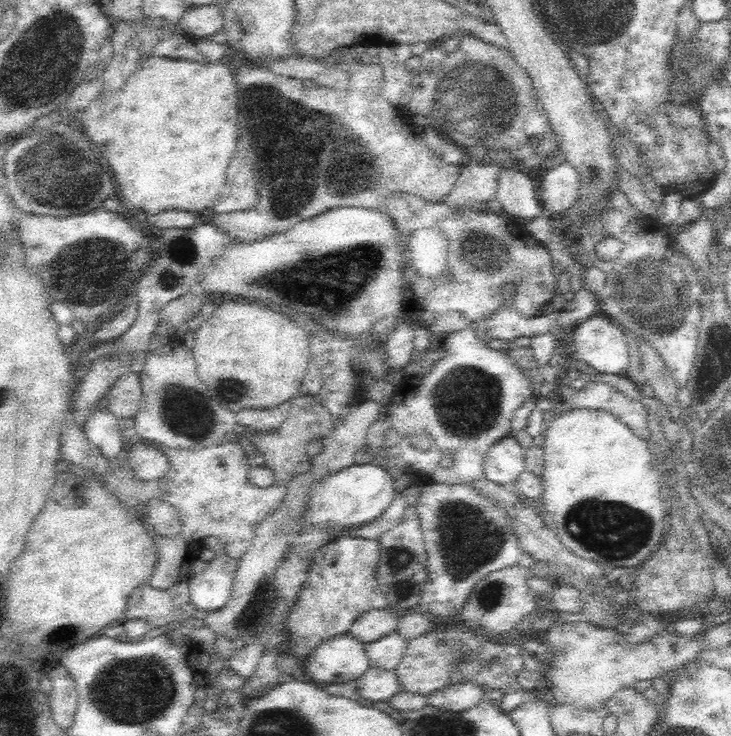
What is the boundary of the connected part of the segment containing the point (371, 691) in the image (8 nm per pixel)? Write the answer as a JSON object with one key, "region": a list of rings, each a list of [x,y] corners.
{"region":[[[370,667],[357,678],[357,692],[366,700],[390,700],[401,690],[400,681],[394,671]]]}

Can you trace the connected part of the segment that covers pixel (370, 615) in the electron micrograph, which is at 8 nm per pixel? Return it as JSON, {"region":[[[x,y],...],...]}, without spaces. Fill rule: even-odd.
{"region":[[[372,609],[359,617],[350,628],[350,636],[362,643],[377,641],[396,631],[401,612],[398,609]]]}

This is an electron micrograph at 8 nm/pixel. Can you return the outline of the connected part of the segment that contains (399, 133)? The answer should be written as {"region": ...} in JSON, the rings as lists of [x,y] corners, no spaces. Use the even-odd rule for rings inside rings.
{"region":[[[240,66],[240,70],[235,70],[235,74],[236,82],[238,82],[236,84],[238,86],[238,110],[240,110],[238,112],[238,146],[236,146],[236,150],[242,154],[248,154],[250,158],[256,160],[254,166],[258,171],[258,177],[260,177],[259,199],[250,210],[214,216],[212,224],[241,242],[251,243],[269,234],[288,230],[298,222],[314,218],[326,210],[340,208],[340,206],[378,208],[378,206],[382,206],[382,202],[386,200],[386,196],[390,192],[408,192],[408,194],[418,194],[420,198],[428,202],[442,202],[444,196],[450,194],[450,190],[460,176],[462,166],[459,163],[448,164],[442,160],[442,156],[439,156],[427,145],[426,140],[420,134],[420,132],[424,132],[425,127],[419,127],[412,122],[414,116],[408,112],[407,108],[394,106],[384,98],[382,95],[384,82],[368,84],[368,86],[374,86],[378,90],[348,90],[348,87],[345,89],[328,88],[319,84],[308,84],[295,78],[283,77],[270,71],[266,66]]]}

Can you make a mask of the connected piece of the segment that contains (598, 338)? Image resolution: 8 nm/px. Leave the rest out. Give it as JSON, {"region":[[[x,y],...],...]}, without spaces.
{"region":[[[590,316],[583,320],[580,324],[573,327],[571,340],[573,342],[573,350],[568,359],[568,363],[574,360],[582,360],[590,365],[596,372],[604,372],[604,374],[625,374],[631,364],[634,362],[634,350],[632,340],[624,338],[624,332],[610,324],[606,318],[600,316]]]}

